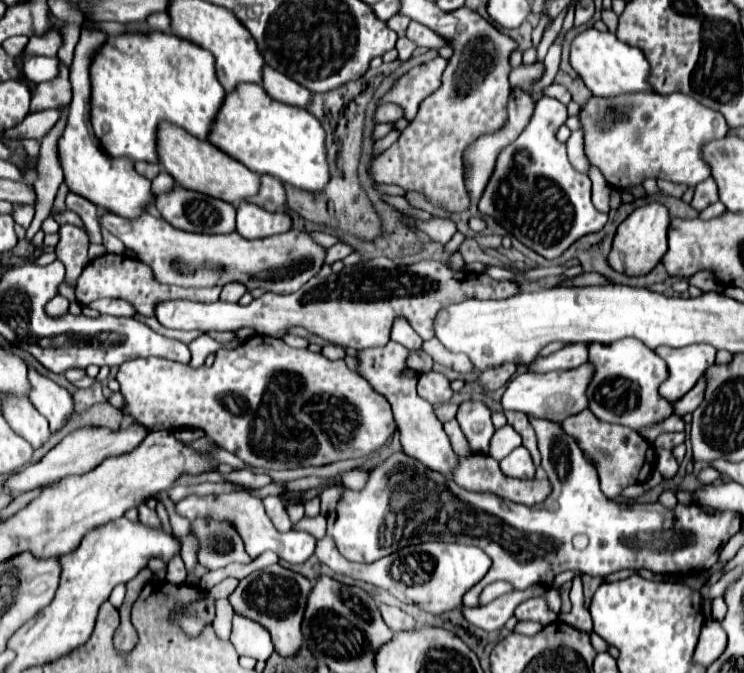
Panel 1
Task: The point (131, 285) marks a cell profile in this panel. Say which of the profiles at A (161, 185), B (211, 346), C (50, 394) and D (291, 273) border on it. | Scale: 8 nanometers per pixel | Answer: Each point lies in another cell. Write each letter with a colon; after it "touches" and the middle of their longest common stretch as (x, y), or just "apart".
A: apart
B: touches (195, 338)
C: apart
D: touches (173, 284)

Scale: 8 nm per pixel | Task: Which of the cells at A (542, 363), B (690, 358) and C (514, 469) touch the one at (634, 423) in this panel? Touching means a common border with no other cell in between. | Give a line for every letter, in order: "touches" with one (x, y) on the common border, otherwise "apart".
A: touches (587, 353)
B: touches (664, 378)
C: apart

